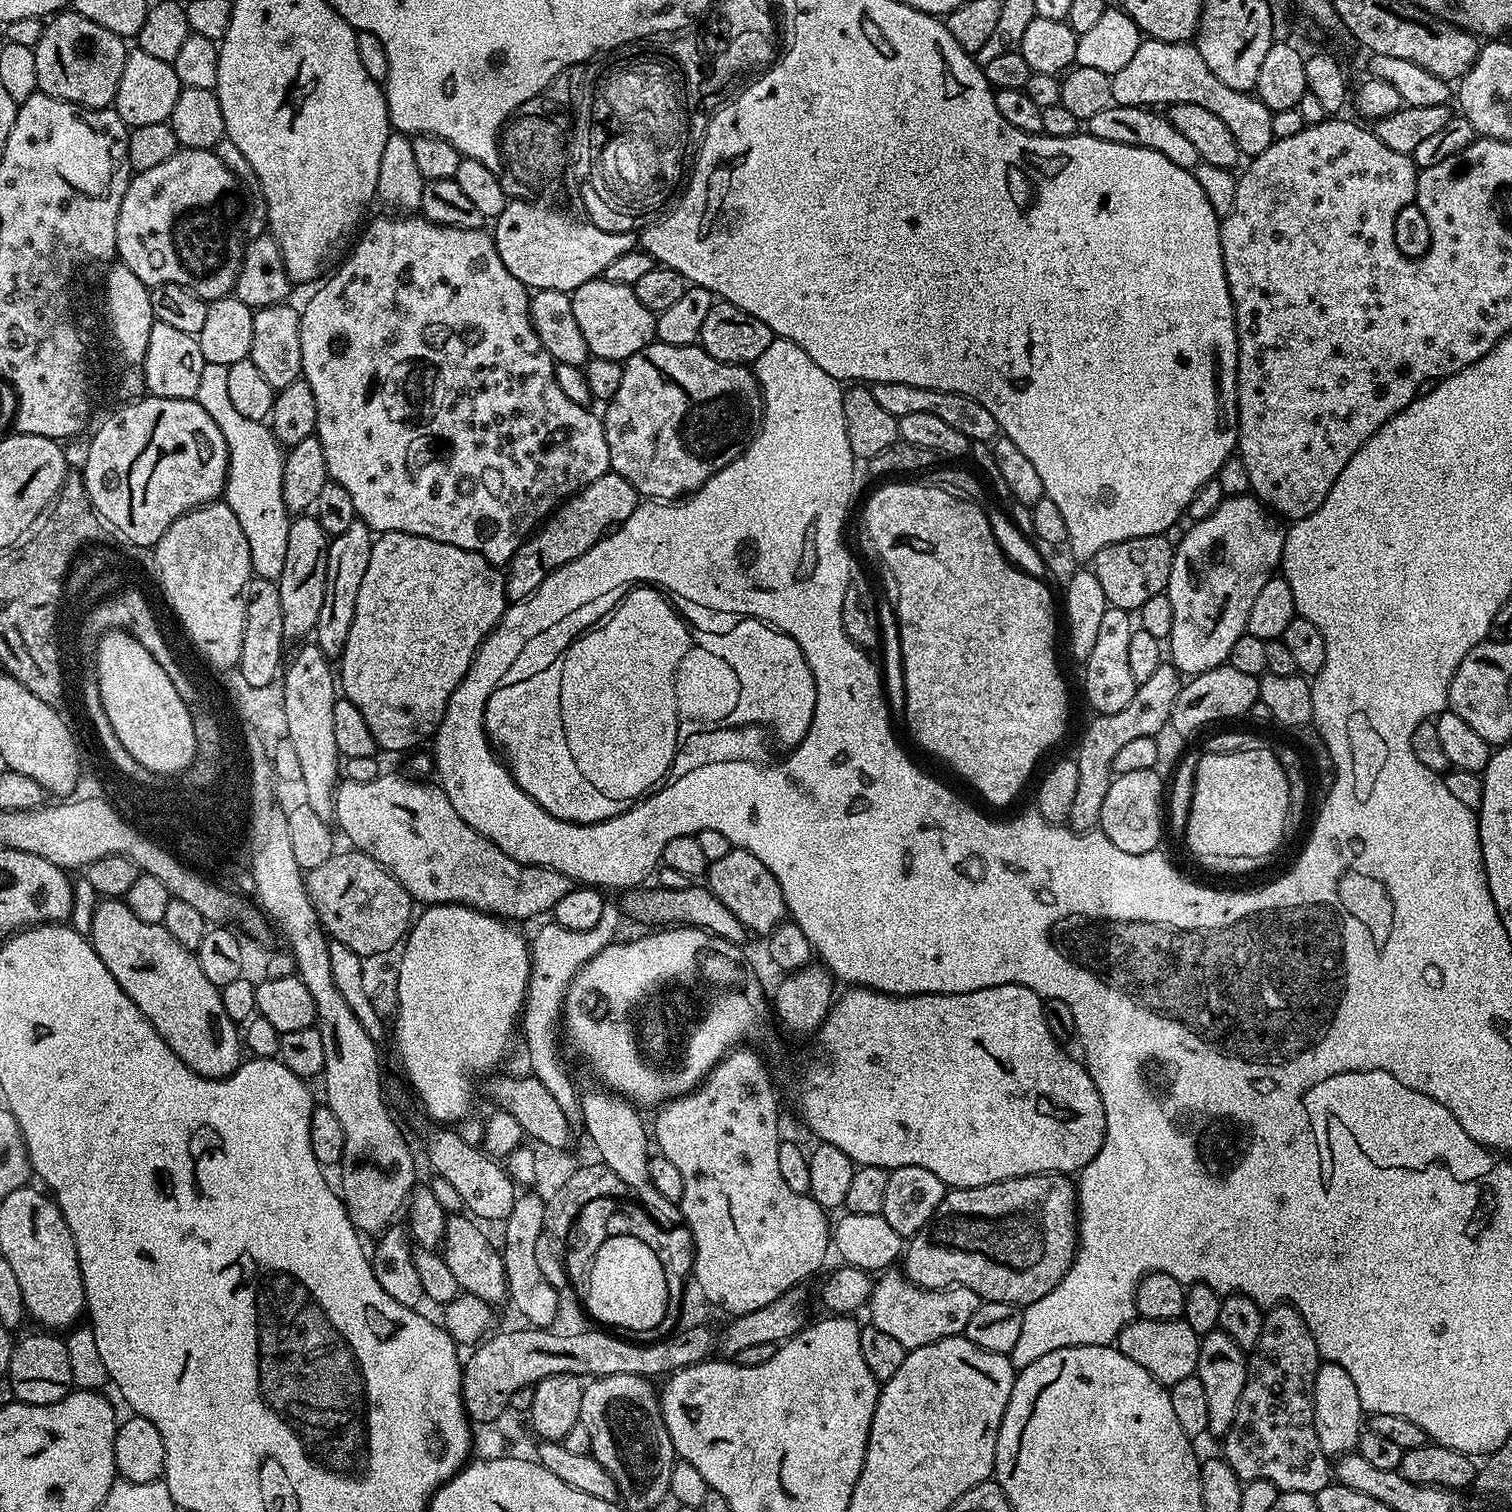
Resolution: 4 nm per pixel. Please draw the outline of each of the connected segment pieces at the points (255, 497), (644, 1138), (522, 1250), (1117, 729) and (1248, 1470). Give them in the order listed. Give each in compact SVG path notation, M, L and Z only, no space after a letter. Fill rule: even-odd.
M205 364L202 378L198 382L198 394L194 398L214 418L222 438L228 447L228 477L222 493L223 503L234 510L242 534L246 534L246 546L250 546L250 562L253 573L261 580L279 581L282 565L286 562L286 538L290 513L284 504L282 490L282 470L284 469L285 449L271 427L263 420L251 420L238 414L230 402L226 387L226 364Z
M600 1090L604 1092L588 1092L580 1096L581 1110L584 1115L584 1131L587 1139L592 1139L596 1147L595 1154L598 1160L604 1163L607 1168L614 1170L618 1178L622 1178L625 1189L636 1191L635 1199L643 1207L647 1208L650 1218L658 1222L666 1229L673 1229L681 1223L679 1203L675 1200L662 1198L658 1190L650 1182L650 1170L648 1162L650 1151L650 1132L646 1127L646 1120L639 1116L637 1105L631 1099L617 1094L611 1090Z
M528 1190L525 1194L517 1195L514 1208L510 1211L508 1219L503 1221L504 1244L502 1253L505 1266L505 1282L507 1284L507 1299L525 1316L529 1325L537 1328L548 1328L556 1320L560 1312L561 1293L550 1282L546 1282L545 1275L541 1273L534 1258L534 1249L537 1239L544 1232L544 1206L545 1197Z
M1161 662L1158 670L1146 682L1137 684L1134 698L1126 702L1122 710L1105 716L1096 714L1091 718L1084 737L1080 740L1080 749L1074 753L1078 766L1078 787L1074 793L1074 803L1070 805L1070 814L1066 824L1074 832L1091 832L1099 825L1102 818L1102 805L1106 803L1106 790L1110 790L1113 777L1110 775L1112 759L1126 742L1134 738L1147 736L1159 737L1163 728L1169 727L1174 710L1174 702L1182 687L1181 673L1170 662Z
M1286 1303L1269 1307L1264 1313L1262 1334L1258 1338L1255 1348L1251 1349L1250 1352L1248 1377L1246 1378L1246 1386L1242 1390L1242 1398L1238 1402L1238 1414L1234 1414L1234 1426L1230 1426L1230 1430L1222 1438L1222 1444L1224 1444L1222 1458L1228 1463L1230 1470L1234 1470L1234 1474L1241 1482L1265 1480L1266 1482L1274 1482L1274 1486L1280 1489L1281 1492L1297 1492L1298 1494L1310 1494L1311 1496L1315 1496L1318 1490L1322 1490L1330 1483L1330 1458L1322 1450L1322 1446L1318 1442L1318 1434L1314 1434L1312 1391L1314 1390L1314 1378L1318 1374L1321 1363L1322 1357L1320 1351L1310 1334L1310 1330L1306 1326L1306 1322L1302 1318L1302 1314L1298 1314L1296 1308Z

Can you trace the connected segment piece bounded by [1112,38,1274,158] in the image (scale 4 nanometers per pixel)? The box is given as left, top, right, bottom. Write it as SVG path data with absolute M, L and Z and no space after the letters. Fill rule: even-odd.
M1141 39L1134 58L1130 58L1127 66L1122 66L1122 70L1112 75L1112 103L1142 108L1171 106L1178 102L1194 102L1194 106L1202 106L1222 118L1245 157L1262 154L1262 150L1272 145L1273 112L1255 95L1230 90L1230 86L1218 82L1218 78L1210 74L1210 66L1202 62L1202 54L1196 49L1195 43Z

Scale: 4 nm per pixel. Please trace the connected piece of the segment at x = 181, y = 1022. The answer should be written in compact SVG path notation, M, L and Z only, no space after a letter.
M104 898L94 910L93 926L87 936L98 958L102 958L102 966L114 974L114 982L122 986L130 1002L134 1002L150 1026L158 1030L162 1042L166 1042L166 1046L170 1046L170 1050L174 1050L174 1054L178 1054L178 1058L182 1058L190 1070L207 1080L222 1080L240 1067L242 1036L239 1031L236 1033L237 1021L232 1020L230 1014L226 1014L226 1006L222 1006L220 989L210 982L210 978L206 978L206 974L202 974L202 966L195 951L182 946L182 942L178 942L178 938L174 938L174 934L170 934L163 923L142 922L142 918L138 918L123 899Z

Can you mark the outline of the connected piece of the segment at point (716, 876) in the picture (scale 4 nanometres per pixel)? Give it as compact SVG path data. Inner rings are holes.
M731 848L723 858L711 861L706 873L706 887L742 922L749 933L760 935L760 938L767 937L768 933L774 931L785 919L786 909L782 898L782 886L778 886L778 880L750 850Z

